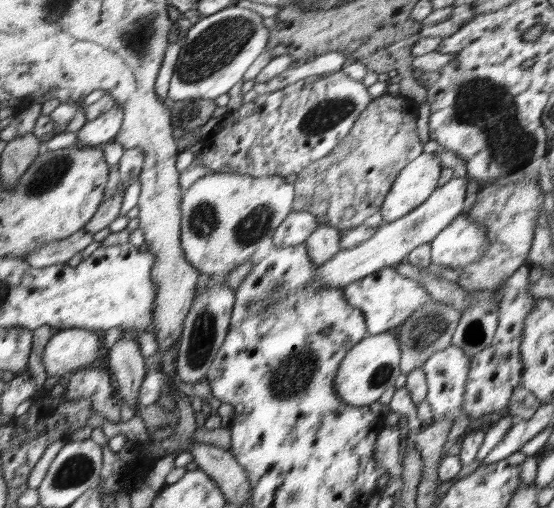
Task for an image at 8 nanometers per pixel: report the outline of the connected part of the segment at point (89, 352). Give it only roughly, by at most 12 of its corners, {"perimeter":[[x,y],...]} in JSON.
{"perimeter":[[100,331],[53,332],[42,352],[48,376],[92,368]]}

